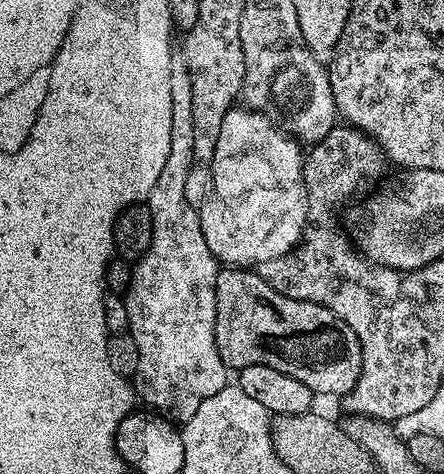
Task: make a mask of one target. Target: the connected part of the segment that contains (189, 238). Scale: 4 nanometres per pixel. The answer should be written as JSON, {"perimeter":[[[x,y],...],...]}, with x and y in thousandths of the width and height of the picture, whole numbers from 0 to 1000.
{"perimeter":[[[414,112],[385,118],[385,312],[349,397],[340,397],[331,432],[340,447],[340,515],[331,532],[297,563],[300,580],[277,631],[286,650],[286,700],[304,717],[313,743],[313,776],[304,791],[313,840],[338,867],[369,876],[392,895],[412,895],[439,878],[448,852],[466,835],[484,835],[518,804],[520,783],[502,768],[484,734],[484,591],[493,555],[457,506],[457,481],[446,437],[421,422],[421,363],[437,346],[439,245],[430,219],[430,156]]]}

